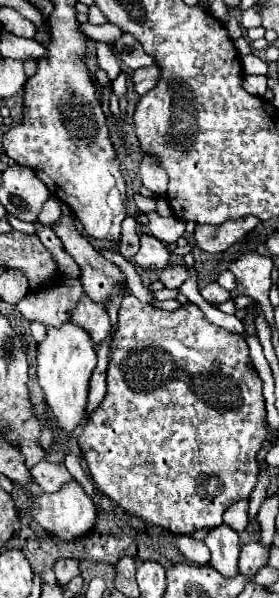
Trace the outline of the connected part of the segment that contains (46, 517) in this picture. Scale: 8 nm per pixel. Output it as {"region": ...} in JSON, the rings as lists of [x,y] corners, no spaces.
{"region":[[[77,480],[65,482],[61,486],[61,490],[57,490],[55,494],[35,496],[33,506],[31,506],[31,514],[45,532],[53,534],[55,538],[67,540],[67,542],[87,534],[95,526],[95,504],[93,504],[93,500],[87,496],[87,492],[83,490],[83,486]]]}

